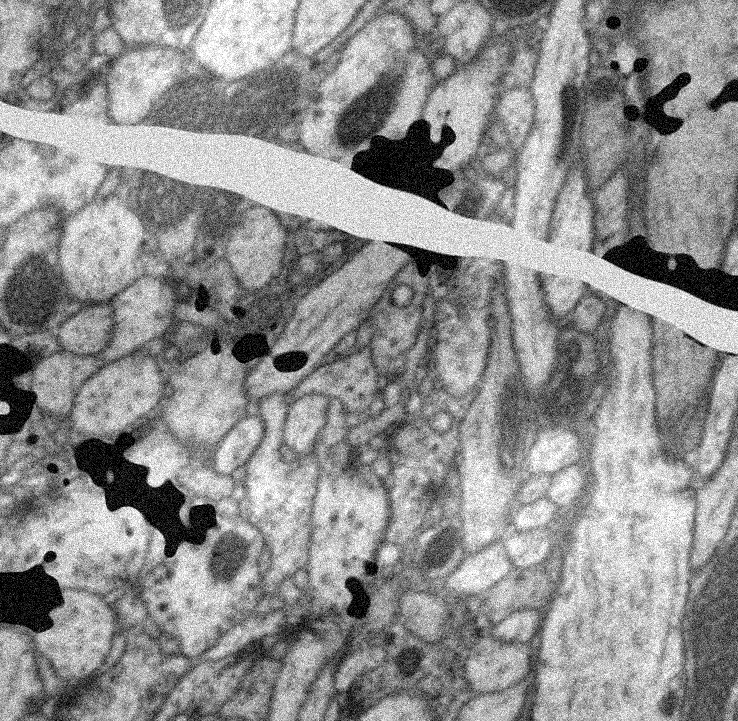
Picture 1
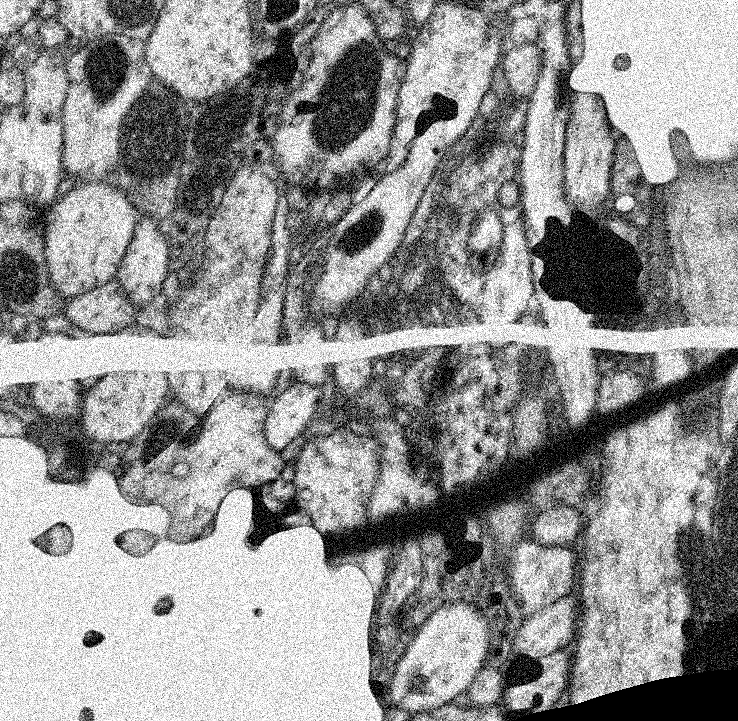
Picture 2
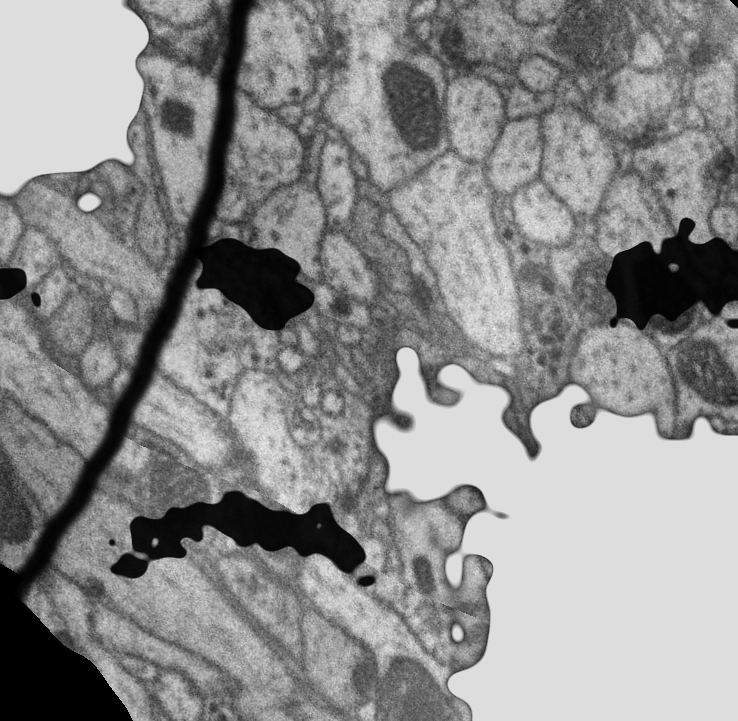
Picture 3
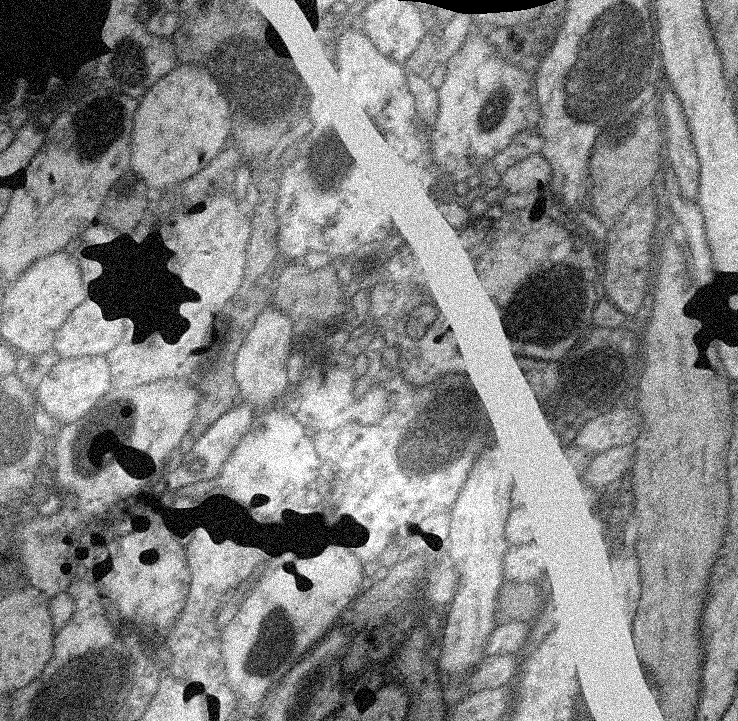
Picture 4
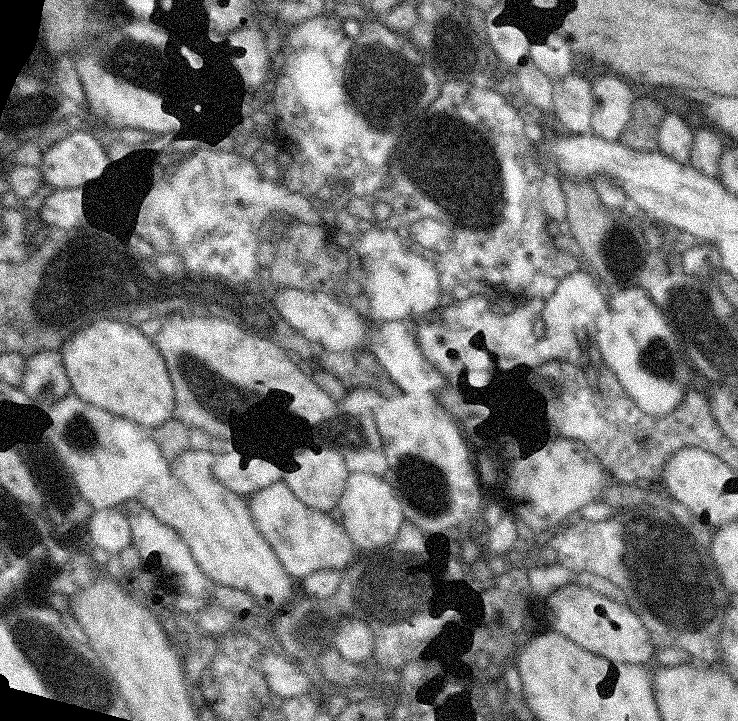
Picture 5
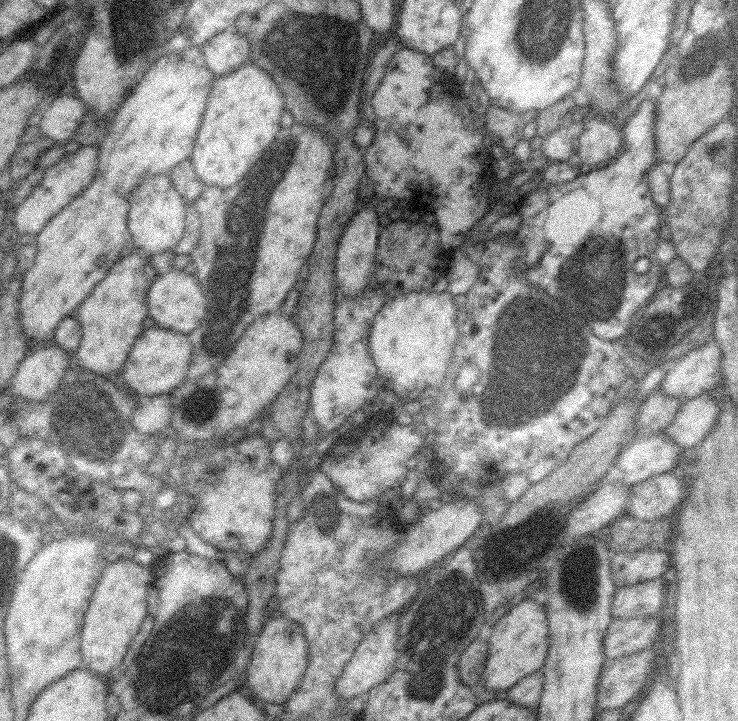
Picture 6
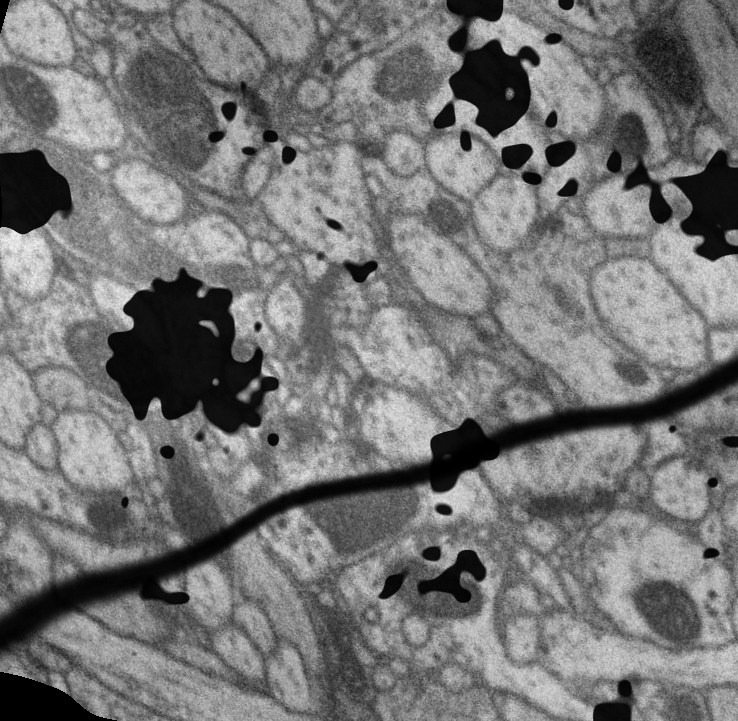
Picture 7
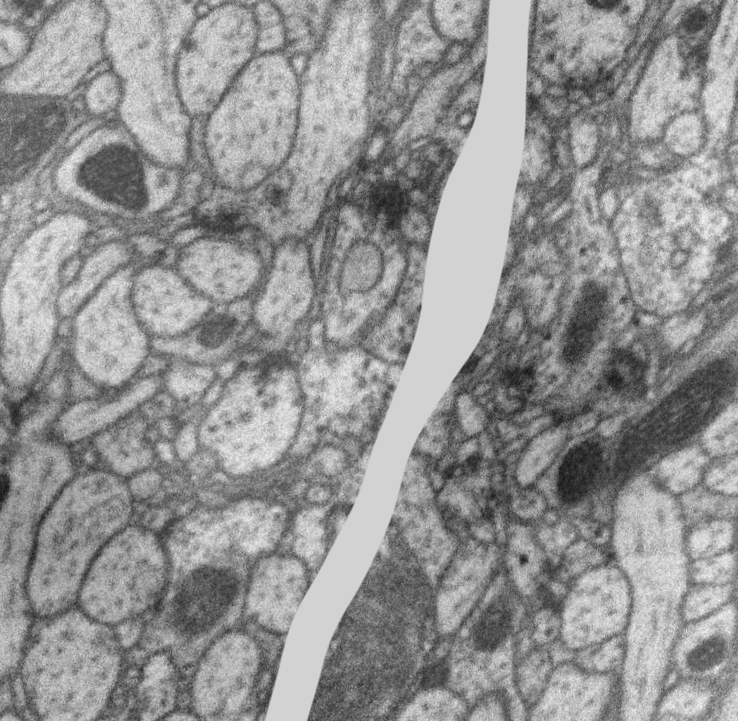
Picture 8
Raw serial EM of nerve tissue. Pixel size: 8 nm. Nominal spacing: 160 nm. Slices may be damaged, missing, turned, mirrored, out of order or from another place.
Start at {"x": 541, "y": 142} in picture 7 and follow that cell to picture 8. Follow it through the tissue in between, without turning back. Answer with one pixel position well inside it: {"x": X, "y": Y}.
{"x": 109, "y": 346}

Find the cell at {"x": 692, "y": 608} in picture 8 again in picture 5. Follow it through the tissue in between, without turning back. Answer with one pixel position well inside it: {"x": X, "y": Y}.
{"x": 737, "y": 167}

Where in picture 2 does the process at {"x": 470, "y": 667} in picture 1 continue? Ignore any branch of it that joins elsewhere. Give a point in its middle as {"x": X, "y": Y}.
{"x": 537, "y": 575}

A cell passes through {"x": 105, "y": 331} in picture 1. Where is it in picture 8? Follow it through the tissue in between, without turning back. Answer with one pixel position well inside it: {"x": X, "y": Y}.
{"x": 226, "y": 270}

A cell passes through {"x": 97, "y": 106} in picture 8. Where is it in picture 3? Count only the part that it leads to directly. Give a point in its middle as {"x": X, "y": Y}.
{"x": 724, "y": 225}

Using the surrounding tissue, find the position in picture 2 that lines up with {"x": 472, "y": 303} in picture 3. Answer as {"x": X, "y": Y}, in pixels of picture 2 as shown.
{"x": 255, "y": 220}

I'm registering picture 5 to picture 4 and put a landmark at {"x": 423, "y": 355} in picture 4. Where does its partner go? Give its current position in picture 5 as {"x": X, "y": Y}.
{"x": 388, "y": 180}

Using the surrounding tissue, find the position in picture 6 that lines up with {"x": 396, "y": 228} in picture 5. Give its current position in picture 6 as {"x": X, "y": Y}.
{"x": 458, "y": 336}

